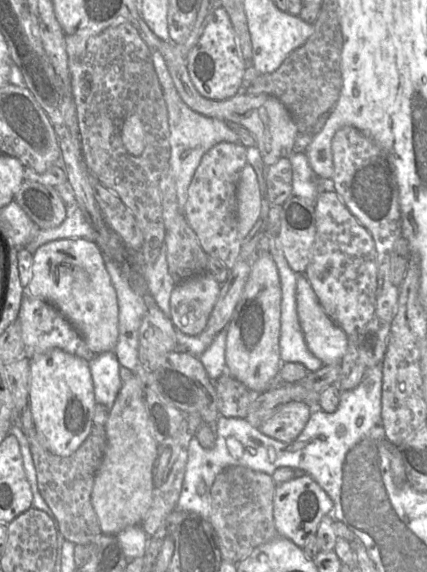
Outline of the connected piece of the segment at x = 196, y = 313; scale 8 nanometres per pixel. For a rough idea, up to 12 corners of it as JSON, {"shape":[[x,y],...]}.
{"shape":[[204,273],[175,286],[170,319],[196,337],[221,284]]}

